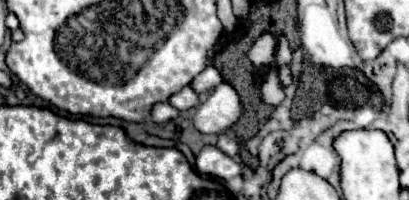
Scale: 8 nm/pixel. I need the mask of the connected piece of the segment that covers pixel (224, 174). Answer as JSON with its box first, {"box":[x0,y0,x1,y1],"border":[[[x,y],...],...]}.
{"box":[196,146,242,180],"border":[[[204,146],[200,150],[200,154],[196,156],[196,168],[200,174],[208,174],[220,180],[230,180],[242,172],[240,164],[236,164],[216,146]]]}

